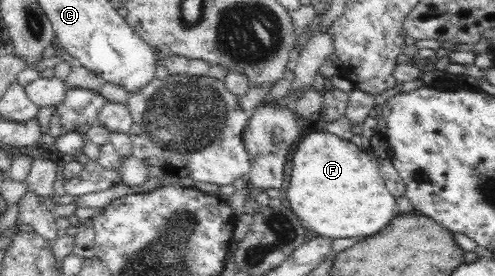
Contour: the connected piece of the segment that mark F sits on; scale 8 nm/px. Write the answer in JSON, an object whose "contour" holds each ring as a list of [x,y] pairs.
{"contour":[[[319,127],[302,139],[293,159],[286,203],[302,222],[309,233],[318,237],[366,238],[379,233],[398,214],[396,197],[385,186],[378,162],[373,161],[365,150],[360,150],[352,142],[342,140]]]}

